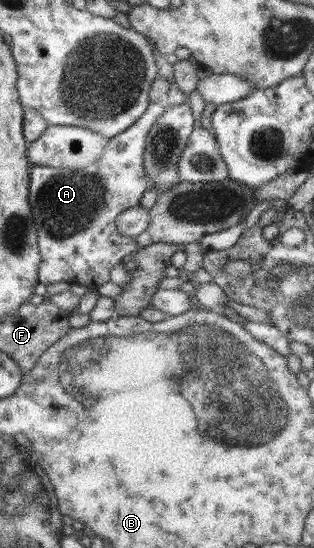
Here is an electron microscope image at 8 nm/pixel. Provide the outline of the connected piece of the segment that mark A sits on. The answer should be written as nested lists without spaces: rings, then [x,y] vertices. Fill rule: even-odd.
[[[163,100],[149,104],[134,124],[106,141],[98,159],[87,168],[73,173],[50,166],[29,169],[27,201],[40,253],[37,282],[44,286],[54,282],[82,284],[96,290],[109,281],[110,269],[118,265],[124,255],[134,255],[138,250],[134,238],[116,231],[114,218],[126,208],[139,205],[142,192],[150,186],[143,168],[144,138],[164,108],[168,106]]]

